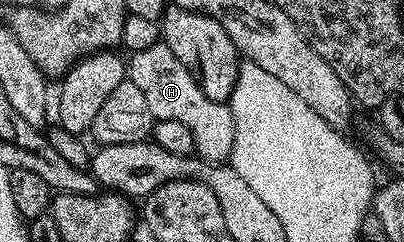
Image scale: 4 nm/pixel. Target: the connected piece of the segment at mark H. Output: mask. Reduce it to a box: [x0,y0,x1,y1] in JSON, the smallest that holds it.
[128,43,234,163]

